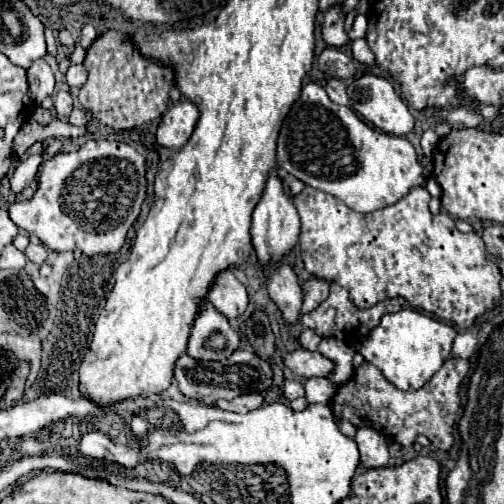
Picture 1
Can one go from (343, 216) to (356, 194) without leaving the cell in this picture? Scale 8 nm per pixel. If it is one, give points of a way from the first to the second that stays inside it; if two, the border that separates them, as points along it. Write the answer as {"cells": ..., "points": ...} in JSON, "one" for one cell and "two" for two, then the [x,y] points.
{"cells":"two","points":[[314,188],[336,196],[348,208],[361,213],[375,212],[395,204]]}

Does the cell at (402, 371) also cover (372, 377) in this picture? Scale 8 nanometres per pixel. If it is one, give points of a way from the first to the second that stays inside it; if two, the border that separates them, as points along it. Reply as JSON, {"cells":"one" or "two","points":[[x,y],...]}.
{"cells":"two","points":[[365,361],[376,366],[396,388],[406,392],[413,392],[422,388],[442,368],[444,362],[451,357]]}

